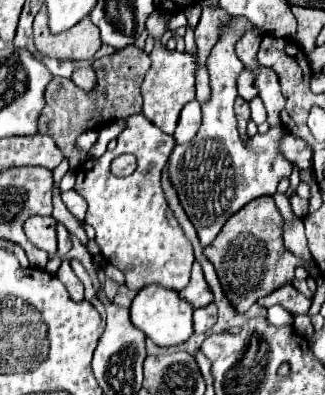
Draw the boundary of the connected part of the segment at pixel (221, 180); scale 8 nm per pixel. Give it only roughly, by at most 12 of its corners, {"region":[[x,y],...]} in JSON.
{"region":[[230,16],[208,60],[202,126],[170,184],[202,246],[292,174],[284,130],[242,140],[232,106],[254,24]]}

